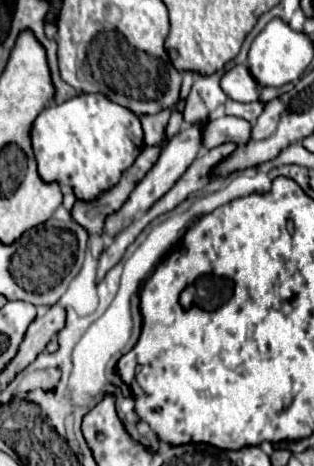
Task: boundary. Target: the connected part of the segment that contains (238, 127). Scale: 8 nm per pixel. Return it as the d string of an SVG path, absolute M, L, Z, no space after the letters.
M210 117L210 121L206 121L200 129L202 135L202 145L206 149L212 149L216 145L222 143L236 143L236 145L244 145L248 141L248 133L250 133L250 123L240 119L240 117Z

